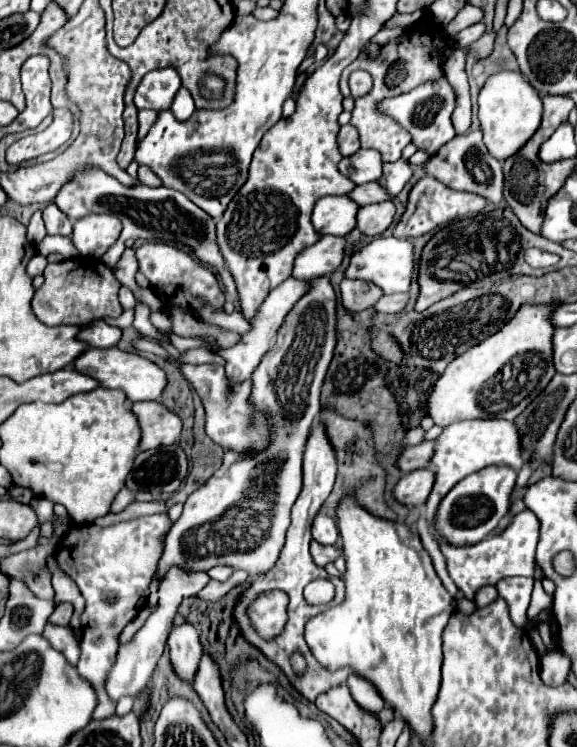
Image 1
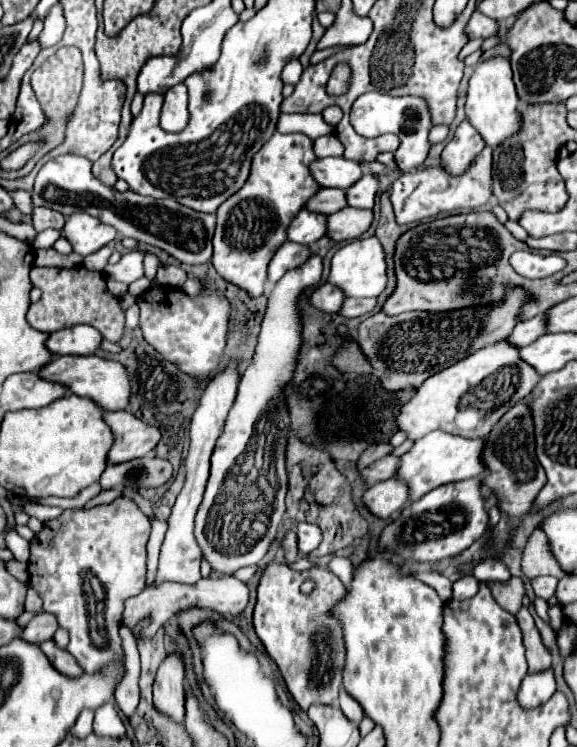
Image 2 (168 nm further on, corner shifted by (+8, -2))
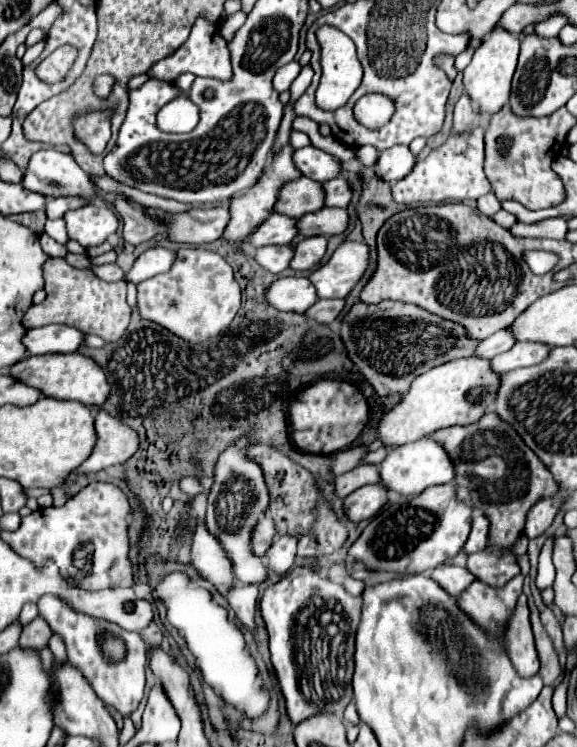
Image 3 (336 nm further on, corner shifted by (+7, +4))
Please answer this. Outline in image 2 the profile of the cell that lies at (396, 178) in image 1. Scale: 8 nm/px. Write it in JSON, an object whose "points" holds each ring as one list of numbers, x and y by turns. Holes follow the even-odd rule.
{"points":[[366,172,346,192,348,192,348,206,352,206,352,208,368,208,370,210,374,206,374,198,376,198,376,192,378,192,378,180,374,178,374,174]]}

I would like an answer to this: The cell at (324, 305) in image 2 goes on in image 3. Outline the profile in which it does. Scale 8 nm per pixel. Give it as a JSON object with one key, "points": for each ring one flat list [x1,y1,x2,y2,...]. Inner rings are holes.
{"points":[[281,278,267,290,267,300,277,306,277,310,307,312,319,296,309,278]]}

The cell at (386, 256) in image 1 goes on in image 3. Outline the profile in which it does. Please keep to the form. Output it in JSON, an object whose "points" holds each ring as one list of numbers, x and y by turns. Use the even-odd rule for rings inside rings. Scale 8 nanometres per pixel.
{"points":[[345,240,333,252,329,262,309,276,319,298,347,298,369,268,369,252,371,250,365,240]]}

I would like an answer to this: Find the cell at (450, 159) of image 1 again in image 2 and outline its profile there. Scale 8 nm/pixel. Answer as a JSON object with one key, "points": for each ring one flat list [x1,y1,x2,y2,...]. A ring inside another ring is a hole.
{"points":[[464,120,456,128,456,134,450,140,450,144,442,152,442,166,454,176,462,174,482,148,484,148,482,136,476,132,476,128,468,120]]}

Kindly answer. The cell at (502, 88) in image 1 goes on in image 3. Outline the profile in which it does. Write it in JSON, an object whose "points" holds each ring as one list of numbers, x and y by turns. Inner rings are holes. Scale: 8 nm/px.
{"points":[[493,30,489,36,485,36,483,44,475,50,471,64,463,72,463,84,473,100,475,110,479,110,483,124,489,122,493,114,497,114,507,102,511,94,511,78,515,74,517,66,517,54,519,54,519,38,509,34,507,30]]}

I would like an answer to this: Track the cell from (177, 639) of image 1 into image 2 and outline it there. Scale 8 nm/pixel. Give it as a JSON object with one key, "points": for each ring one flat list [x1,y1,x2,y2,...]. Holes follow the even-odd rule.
{"points":[[176,654,168,656,158,668,154,708,178,724,184,722,184,664]]}

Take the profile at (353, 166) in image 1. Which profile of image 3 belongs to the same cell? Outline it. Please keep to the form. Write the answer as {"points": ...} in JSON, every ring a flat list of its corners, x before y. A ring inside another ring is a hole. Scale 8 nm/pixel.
{"points":[[313,146,295,150,293,160,297,168,303,172,303,176,317,180,317,182,327,182,341,174,341,162,335,156]]}

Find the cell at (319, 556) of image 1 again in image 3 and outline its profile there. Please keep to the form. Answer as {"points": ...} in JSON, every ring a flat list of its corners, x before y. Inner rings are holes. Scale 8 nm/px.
{"points":[[265,514,265,518,257,524,257,530,253,534,253,552,257,556,265,556,267,550,271,548,273,540,277,536,277,530,275,530,275,522,269,514]]}

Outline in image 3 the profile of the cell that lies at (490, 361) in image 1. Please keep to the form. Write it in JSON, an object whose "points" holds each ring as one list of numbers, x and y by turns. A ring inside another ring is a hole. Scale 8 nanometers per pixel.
{"points":[[469,356,441,364,413,380,411,390,403,396,403,400,379,422,379,438,391,448,415,442,425,434,449,426,469,426,481,420,481,416,495,406,499,386,501,374,491,368,491,360,487,358]]}

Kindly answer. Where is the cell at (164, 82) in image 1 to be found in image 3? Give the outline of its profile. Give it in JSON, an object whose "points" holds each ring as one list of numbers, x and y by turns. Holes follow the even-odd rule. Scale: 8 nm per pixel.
{"points":[[199,16,191,28,191,34,187,38,187,42,183,46,179,46,173,54,161,58,159,62,155,62,147,76,149,78,157,78,163,82,173,82,177,76,191,72,195,76,203,76,203,78,219,78,219,80,227,80,231,78,231,62,229,62,229,50,227,50,227,42,221,36,221,28,219,22,211,22,205,16]]}

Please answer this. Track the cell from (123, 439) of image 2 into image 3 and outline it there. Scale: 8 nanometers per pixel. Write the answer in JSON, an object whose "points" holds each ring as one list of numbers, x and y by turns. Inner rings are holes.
{"points":[[99,410,95,418,95,430,99,442,89,460,83,462,81,470,85,474,95,474,107,466,127,462,139,450,139,438,133,428,123,424,119,418,111,416,107,410]]}

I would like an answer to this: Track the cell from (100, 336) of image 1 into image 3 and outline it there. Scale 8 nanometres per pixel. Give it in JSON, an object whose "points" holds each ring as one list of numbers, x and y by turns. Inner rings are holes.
{"points":[[45,326,37,330,27,330,23,344,29,354,49,354,49,352,77,352,83,344,85,334,71,326]]}

